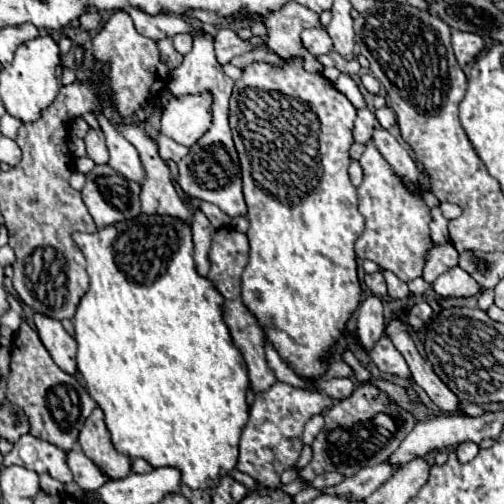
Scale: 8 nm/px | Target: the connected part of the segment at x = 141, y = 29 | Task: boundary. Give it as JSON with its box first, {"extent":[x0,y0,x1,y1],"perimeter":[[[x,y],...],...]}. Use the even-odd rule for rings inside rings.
{"extent":[129,10,199,42],"perimeter":[[[129,10],[135,28],[139,34],[159,42],[163,38],[173,38],[177,34],[199,34],[199,30],[185,18],[173,18],[167,14],[159,14],[159,16],[149,16],[149,14],[141,14],[141,10]]]}

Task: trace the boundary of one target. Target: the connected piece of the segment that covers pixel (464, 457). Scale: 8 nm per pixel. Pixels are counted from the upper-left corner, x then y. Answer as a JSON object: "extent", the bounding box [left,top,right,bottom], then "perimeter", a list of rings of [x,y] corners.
{"extent":[455,442,479,462],"perimeter":[[[465,442],[465,444],[461,444],[461,446],[457,446],[455,448],[455,454],[457,454],[457,460],[459,462],[469,462],[469,460],[473,460],[475,456],[477,456],[477,452],[479,452],[479,446],[477,444],[473,444],[473,442]]]}

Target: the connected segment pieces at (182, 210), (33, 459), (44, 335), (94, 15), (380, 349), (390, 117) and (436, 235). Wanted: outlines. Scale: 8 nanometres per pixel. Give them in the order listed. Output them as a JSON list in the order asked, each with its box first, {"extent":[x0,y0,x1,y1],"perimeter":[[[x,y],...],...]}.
[{"extent":[117,124,193,226],"perimeter":[[[123,124],[117,128],[139,152],[141,156],[141,162],[145,166],[145,172],[147,172],[147,178],[145,182],[141,184],[141,206],[143,206],[143,212],[145,214],[159,214],[159,216],[173,216],[177,220],[183,220],[185,224],[191,226],[191,220],[193,220],[193,214],[189,212],[189,208],[183,204],[183,200],[177,196],[175,192],[175,186],[173,186],[173,180],[171,180],[171,172],[169,172],[169,166],[165,164],[165,160],[161,160],[159,152],[157,152],[157,142],[151,140],[139,126],[135,124]]]},{"extent":[5,434,73,484],"perimeter":[[[31,434],[21,436],[15,442],[13,450],[5,456],[5,466],[11,466],[11,464],[31,468],[37,474],[47,472],[51,478],[63,484],[73,482],[73,474],[65,466],[65,452],[41,438],[33,438]]]},{"extent":[35,314,77,376],"perimeter":[[[35,314],[35,326],[37,326],[43,346],[49,350],[55,364],[63,372],[75,376],[75,372],[77,372],[77,366],[75,366],[77,342],[65,332],[65,328],[61,326],[59,320],[45,318],[43,314]]]},{"extent":[79,10,101,30],"perimeter":[[[89,10],[79,18],[79,28],[81,30],[97,30],[101,26],[101,16],[97,10]]]},{"extent":[369,336,411,378],"perimeter":[[[383,336],[377,346],[371,350],[369,358],[373,360],[373,364],[381,370],[381,372],[387,372],[387,374],[395,374],[399,378],[411,378],[411,372],[409,372],[409,366],[405,362],[405,358],[401,356],[401,352],[393,346],[393,342]]]},{"extent":[375,106,395,130],"perimeter":[[[385,106],[385,108],[377,110],[375,114],[377,114],[377,120],[381,122],[381,126],[383,126],[385,130],[389,130],[389,128],[395,124],[395,112],[393,112],[391,108],[387,108],[387,106]]]},{"extent":[429,206,449,244],"perimeter":[[[439,206],[431,208],[431,222],[429,222],[429,228],[431,228],[431,240],[433,240],[435,244],[445,244],[445,242],[449,242],[447,220],[443,218]]]}]

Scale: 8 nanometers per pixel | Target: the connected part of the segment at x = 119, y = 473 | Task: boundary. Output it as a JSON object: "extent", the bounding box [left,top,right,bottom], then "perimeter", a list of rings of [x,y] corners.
{"extent":[79,406,131,480],"perimeter":[[[99,406],[85,420],[79,432],[79,446],[85,452],[85,456],[93,460],[95,466],[107,478],[117,480],[131,474],[131,460],[123,454],[117,454],[117,450],[113,450],[113,444],[109,440],[109,430],[105,426],[103,412]]]}

